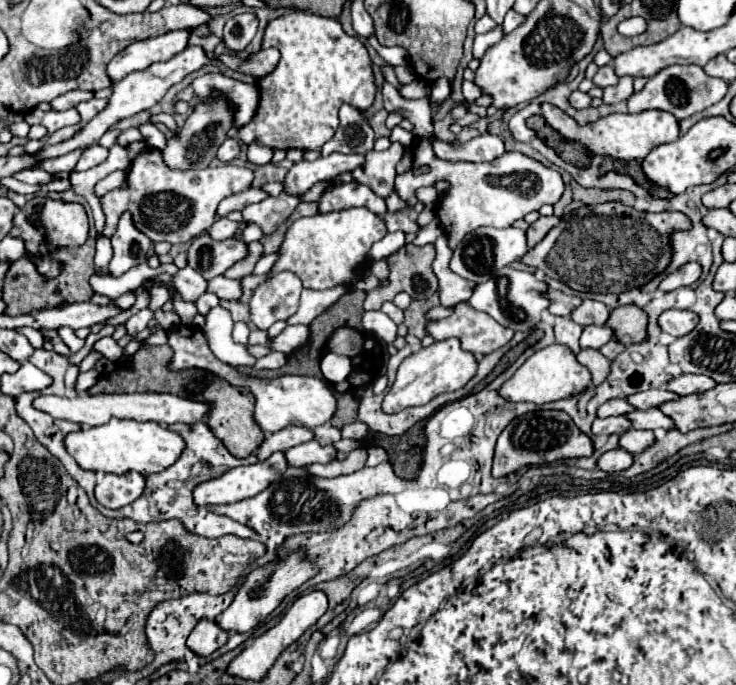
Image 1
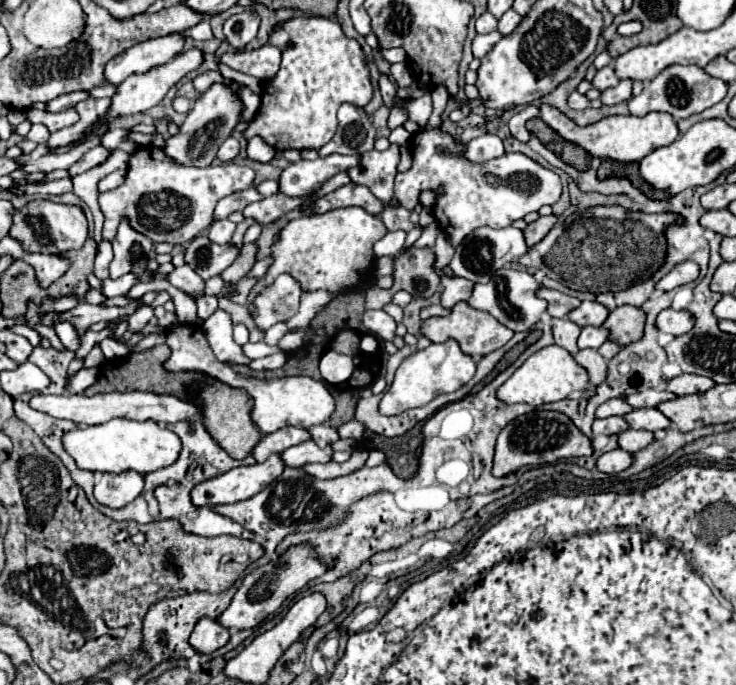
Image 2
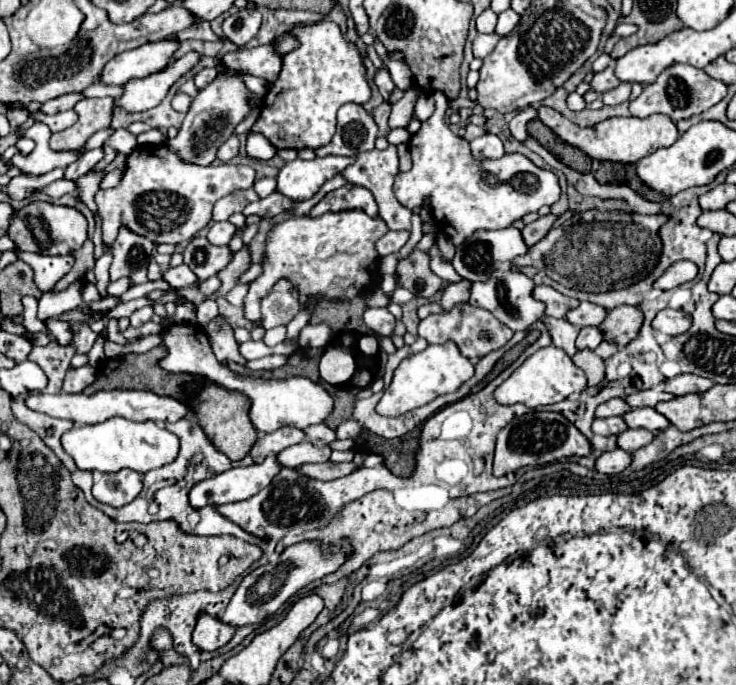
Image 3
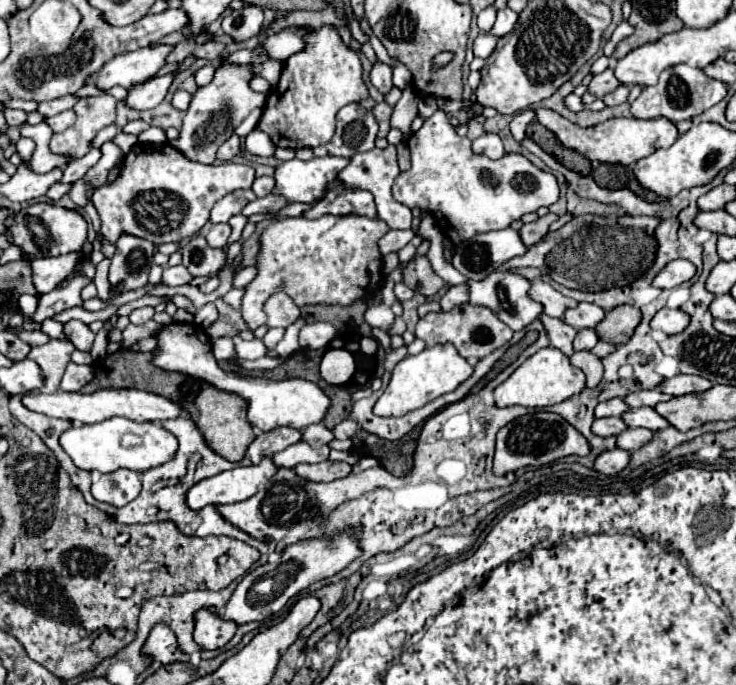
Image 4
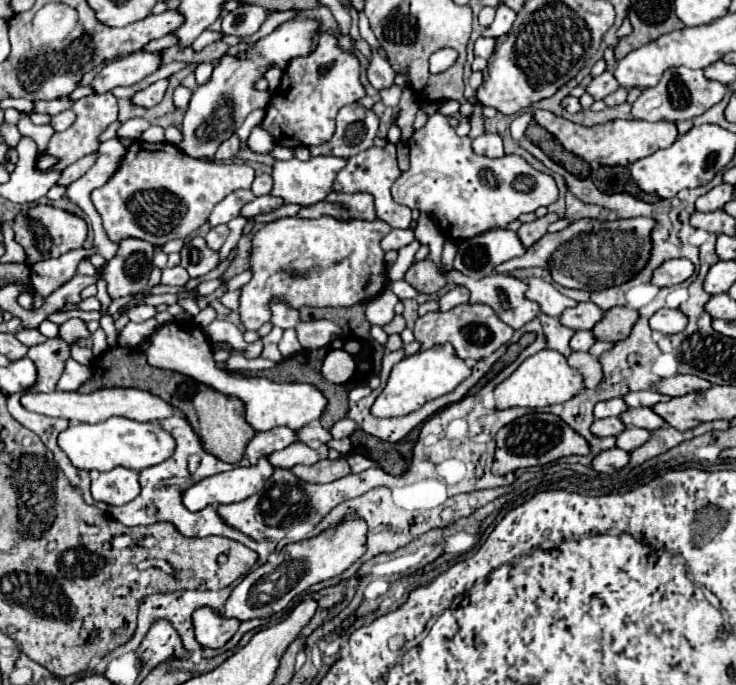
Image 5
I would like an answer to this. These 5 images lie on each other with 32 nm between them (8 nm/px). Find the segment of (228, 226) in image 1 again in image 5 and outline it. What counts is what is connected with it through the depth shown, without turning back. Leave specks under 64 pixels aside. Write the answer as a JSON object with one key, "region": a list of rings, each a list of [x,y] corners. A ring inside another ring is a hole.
{"region":[[[220,224],[218,228],[212,228],[208,234],[206,234],[206,244],[212,248],[212,250],[220,250],[220,246],[226,242],[230,230],[226,224]]]}

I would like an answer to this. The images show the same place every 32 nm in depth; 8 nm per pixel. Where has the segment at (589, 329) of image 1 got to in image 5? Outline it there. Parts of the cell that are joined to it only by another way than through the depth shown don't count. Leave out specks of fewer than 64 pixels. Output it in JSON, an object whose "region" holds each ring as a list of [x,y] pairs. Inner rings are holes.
{"region":[[[578,330],[574,334],[574,338],[570,340],[570,346],[572,346],[572,350],[590,350],[594,342],[596,342],[596,338],[590,330]]]}

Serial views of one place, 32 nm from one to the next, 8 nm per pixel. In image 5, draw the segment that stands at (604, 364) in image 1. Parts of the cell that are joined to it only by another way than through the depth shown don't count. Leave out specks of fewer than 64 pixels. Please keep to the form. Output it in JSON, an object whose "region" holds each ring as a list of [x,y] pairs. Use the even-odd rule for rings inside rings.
{"region":[[[572,352],[568,364],[582,372],[586,388],[596,388],[602,380],[602,366],[598,364],[598,358],[594,358],[590,352]]]}

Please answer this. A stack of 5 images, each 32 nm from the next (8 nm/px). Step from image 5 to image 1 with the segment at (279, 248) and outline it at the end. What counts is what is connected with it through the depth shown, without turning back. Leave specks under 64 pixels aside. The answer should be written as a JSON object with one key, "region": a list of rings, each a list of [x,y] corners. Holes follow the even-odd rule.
{"region":[[[350,208],[340,212],[316,214],[312,218],[296,220],[280,246],[280,258],[272,272],[292,270],[304,284],[304,288],[334,288],[336,284],[348,284],[354,270],[366,260],[366,254],[374,242],[386,236],[386,224],[380,216],[368,208]]]}

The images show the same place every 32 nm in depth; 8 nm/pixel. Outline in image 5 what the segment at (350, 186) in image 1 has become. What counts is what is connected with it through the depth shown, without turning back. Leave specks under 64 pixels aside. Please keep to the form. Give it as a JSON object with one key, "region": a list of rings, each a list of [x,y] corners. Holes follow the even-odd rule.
{"region":[[[332,190],[326,200],[314,204],[314,206],[304,206],[298,212],[300,218],[320,218],[320,216],[334,216],[338,220],[350,220],[350,218],[364,218],[364,220],[374,220],[374,198],[368,192],[342,192],[342,190]]]}

